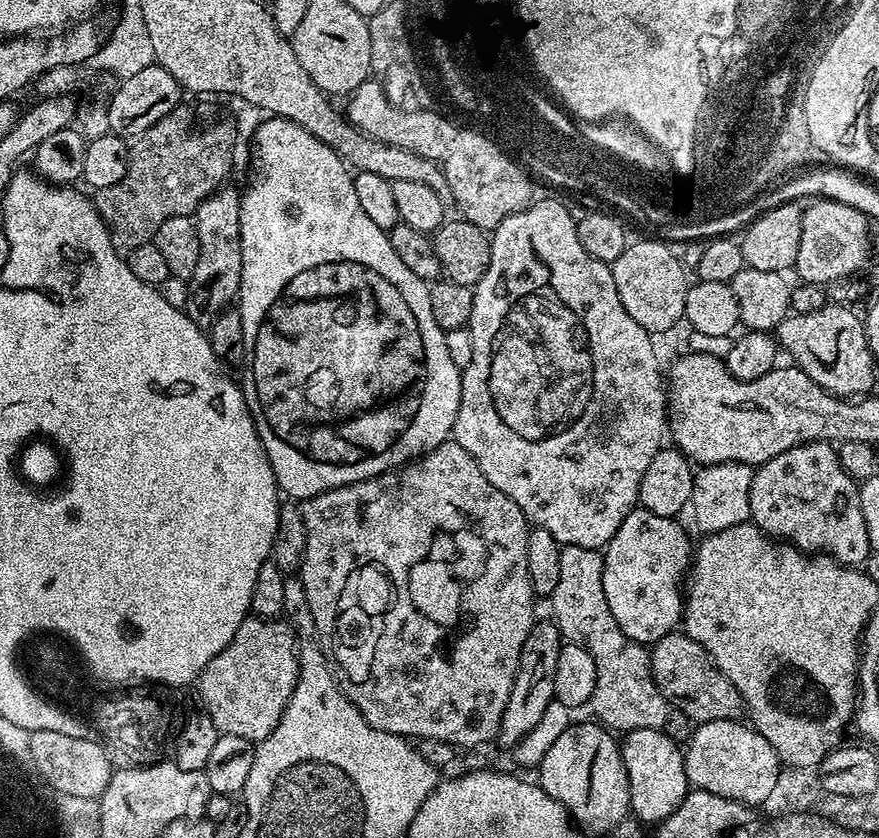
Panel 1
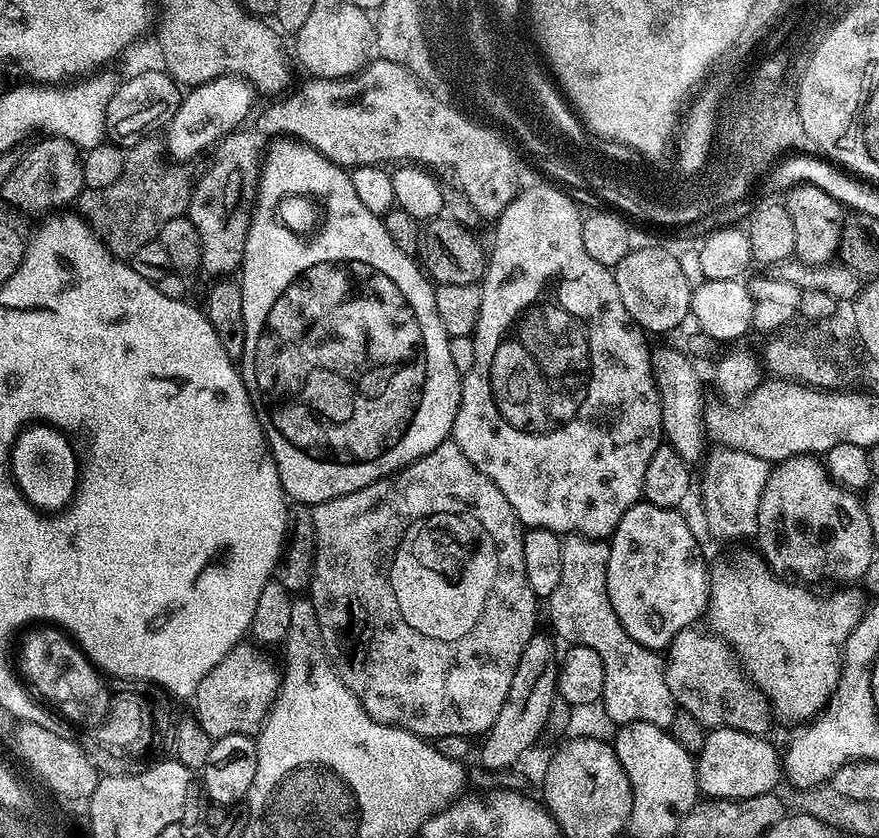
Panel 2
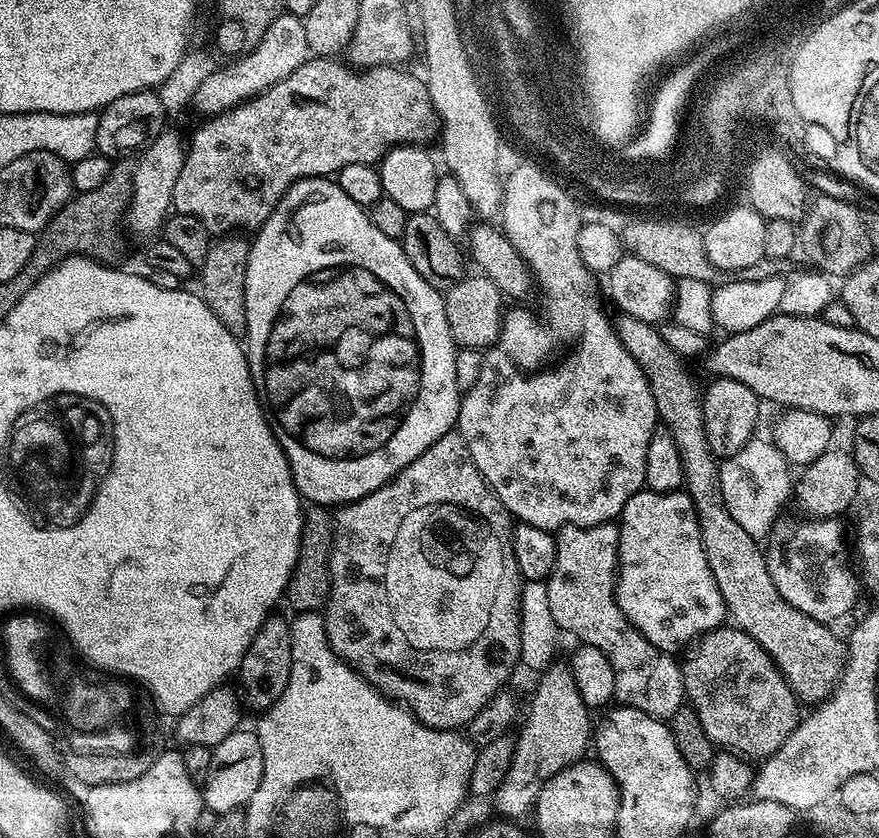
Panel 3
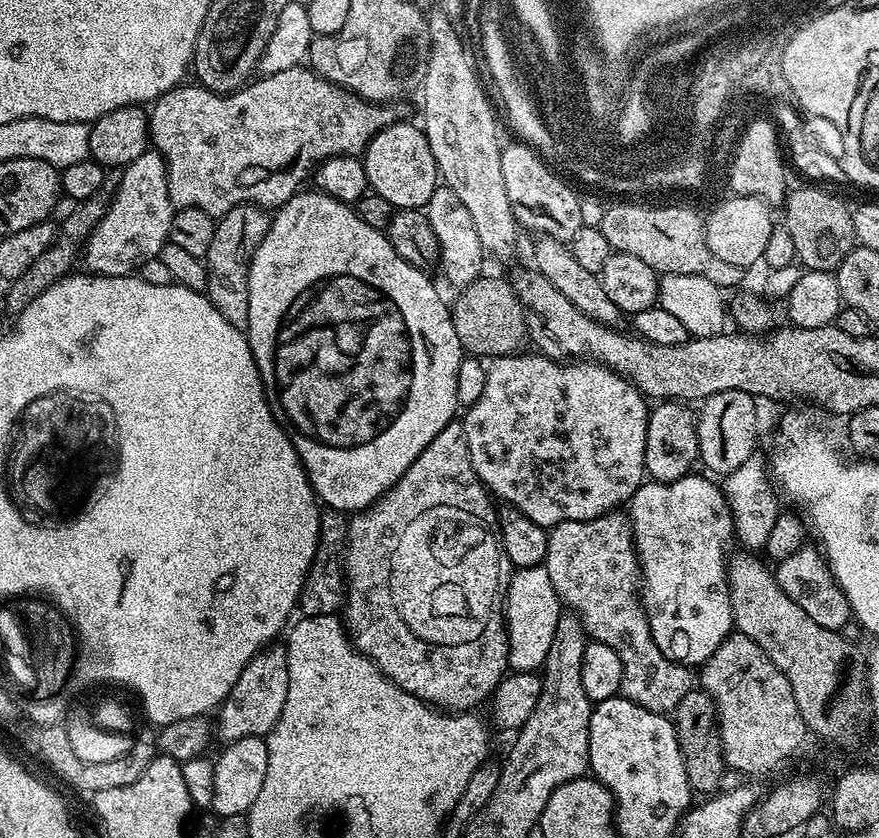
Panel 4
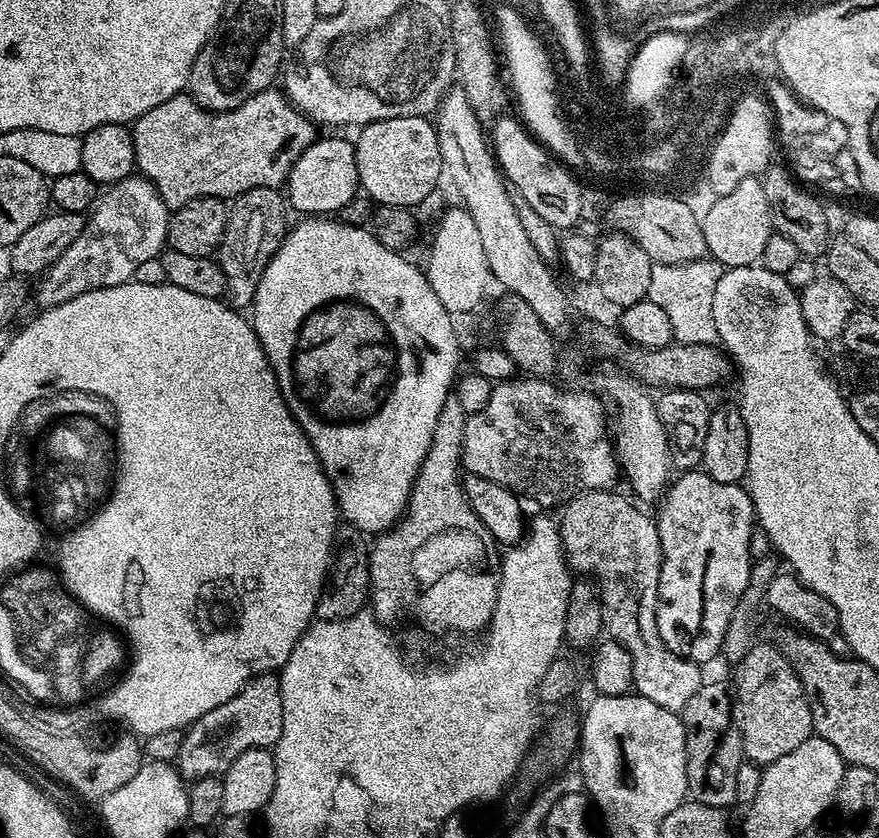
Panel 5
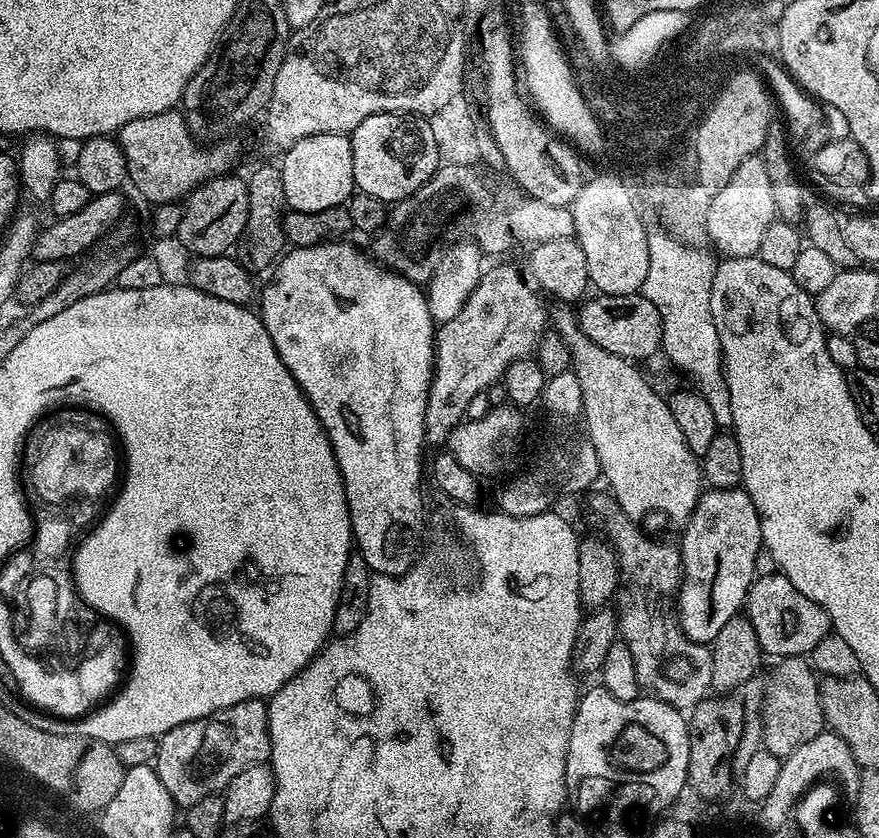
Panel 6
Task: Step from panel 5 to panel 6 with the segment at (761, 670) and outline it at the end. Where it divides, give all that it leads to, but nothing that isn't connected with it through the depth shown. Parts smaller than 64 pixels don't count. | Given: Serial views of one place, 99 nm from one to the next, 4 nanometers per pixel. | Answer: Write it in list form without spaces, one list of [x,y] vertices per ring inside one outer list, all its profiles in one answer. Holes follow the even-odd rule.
[[[785,656],[777,664],[780,665],[773,670],[772,677],[768,680],[768,689],[764,692],[764,740],[762,744],[770,750],[770,754],[783,758],[794,750],[798,750],[802,742],[810,742],[810,738],[825,731],[826,725],[820,697],[821,681],[812,664],[803,656]]]

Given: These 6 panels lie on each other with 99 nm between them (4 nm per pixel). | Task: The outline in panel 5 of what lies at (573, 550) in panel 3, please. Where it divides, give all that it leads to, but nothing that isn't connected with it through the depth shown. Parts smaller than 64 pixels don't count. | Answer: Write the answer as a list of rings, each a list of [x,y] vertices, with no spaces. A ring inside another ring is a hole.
[[[616,491],[580,492],[563,505],[564,513],[558,516],[558,527],[564,560],[573,573],[583,574],[594,581],[600,594],[603,631],[611,639],[618,641],[634,662],[633,689],[639,695],[650,698],[650,702],[658,702],[658,706],[680,714],[684,711],[686,701],[693,696],[694,690],[698,690],[701,686],[702,668],[694,661],[671,652],[658,634],[656,599],[662,566],[662,544],[658,542],[658,526],[649,513],[647,516],[640,509],[643,507],[635,499],[627,495],[624,497],[622,493]]]

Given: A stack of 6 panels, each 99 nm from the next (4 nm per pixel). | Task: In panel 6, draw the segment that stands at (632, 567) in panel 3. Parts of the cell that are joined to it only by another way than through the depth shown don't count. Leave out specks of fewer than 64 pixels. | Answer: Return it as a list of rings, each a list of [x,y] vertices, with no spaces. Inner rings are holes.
[[[743,487],[712,488],[700,493],[692,517],[683,525],[684,537],[678,540],[682,579],[678,593],[678,619],[684,633],[696,644],[711,645],[722,626],[745,607],[748,587],[756,579],[755,558],[762,547],[758,510]]]

